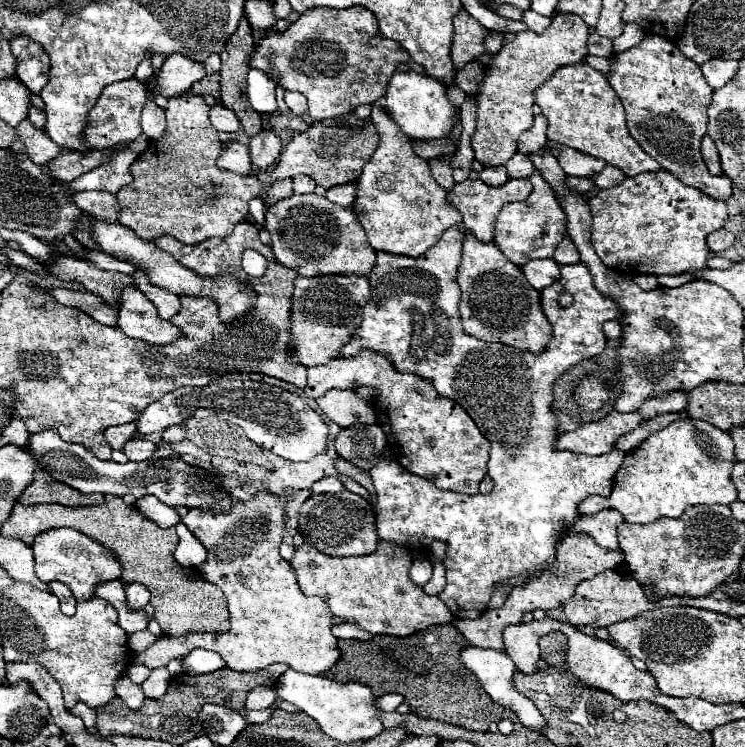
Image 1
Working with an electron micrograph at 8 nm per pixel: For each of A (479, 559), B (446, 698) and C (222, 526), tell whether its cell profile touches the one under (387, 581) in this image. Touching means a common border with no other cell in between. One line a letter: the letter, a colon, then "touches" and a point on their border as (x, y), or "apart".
A: touches (396, 544)
B: touches (414, 632)
C: touches (307, 595)

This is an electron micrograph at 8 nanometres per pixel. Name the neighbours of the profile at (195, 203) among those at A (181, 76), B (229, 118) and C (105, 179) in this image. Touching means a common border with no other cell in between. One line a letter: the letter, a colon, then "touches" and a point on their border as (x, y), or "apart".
A: touches (178, 95)
B: touches (211, 121)
C: touches (130, 175)

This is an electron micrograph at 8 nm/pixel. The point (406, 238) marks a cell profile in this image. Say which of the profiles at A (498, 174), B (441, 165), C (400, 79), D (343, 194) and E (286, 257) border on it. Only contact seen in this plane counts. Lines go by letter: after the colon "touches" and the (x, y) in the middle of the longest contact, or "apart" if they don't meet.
A: apart
B: touches (435, 179)
C: touches (395, 123)
D: touches (355, 195)
E: touches (363, 230)

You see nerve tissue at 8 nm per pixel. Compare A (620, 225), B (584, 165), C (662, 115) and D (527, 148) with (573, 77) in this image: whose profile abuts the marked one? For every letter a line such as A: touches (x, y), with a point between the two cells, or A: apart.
A: touches (642, 172)
B: touches (579, 150)
C: touches (628, 128)
D: touches (546, 126)

